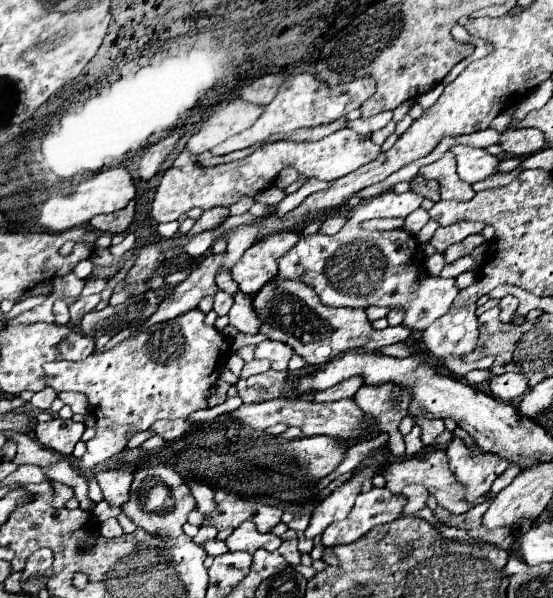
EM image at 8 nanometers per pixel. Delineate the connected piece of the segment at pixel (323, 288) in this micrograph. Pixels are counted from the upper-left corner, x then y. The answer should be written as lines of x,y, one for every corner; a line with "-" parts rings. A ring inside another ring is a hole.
385,191
373,199
363,201
353,215
347,219
347,223
343,225
343,229
335,235
323,235
323,233
313,233
313,235
299,235
299,241
295,245
293,251
285,253
285,257
279,257
279,273
281,277
287,279
299,279
307,285
311,285
321,303
323,305
331,305
331,307
369,307
369,305
389,305
389,307
403,307
405,309
405,319
403,325
415,329
415,331
423,331
429,323
433,323
437,317
445,315
459,289
455,285
455,279
441,279
441,277
423,277
423,281
419,279
419,271
423,269
423,259
417,261
419,257
419,245
417,243
409,243
411,235
405,229
393,229
393,231
365,231
361,227
361,223
365,219
373,219
373,217
407,217
411,211
415,211
417,207
421,207
423,203
423,195
415,193
415,191
407,191
407,193
395,193
395,191

